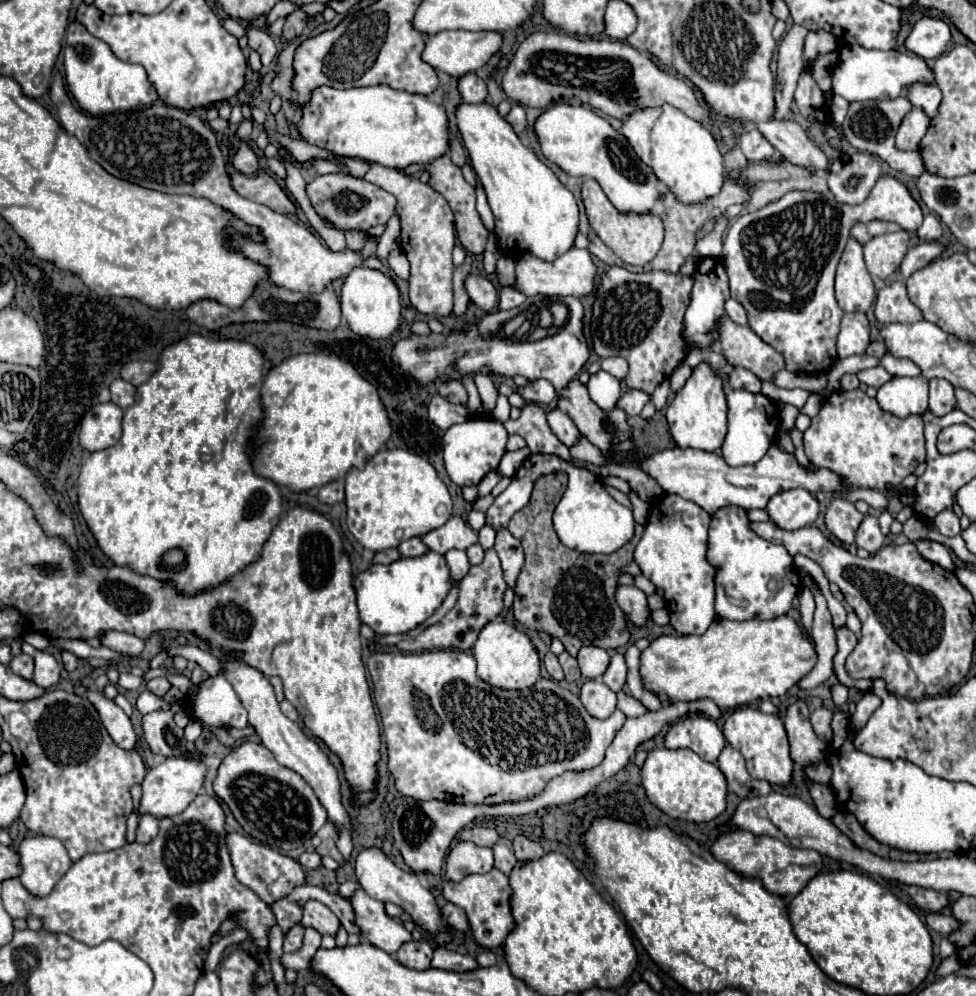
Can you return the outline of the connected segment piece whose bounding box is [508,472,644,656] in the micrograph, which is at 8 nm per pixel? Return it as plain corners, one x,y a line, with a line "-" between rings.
564,472
538,478
528,506
516,512
508,524
508,530
520,540
526,554
526,564
514,588
514,618
528,630
548,632
558,638
570,656
576,656
584,646
584,636
604,636
608,652
614,652
630,640
626,614
616,604
614,590
622,568
634,560
634,548
644,526
636,524
634,538
612,554
580,554
566,548
552,528
552,512
566,490
566,482
568,476

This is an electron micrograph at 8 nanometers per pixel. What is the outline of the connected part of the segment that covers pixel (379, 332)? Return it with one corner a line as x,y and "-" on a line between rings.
354,268
342,286
342,316
348,320
348,326
354,334
366,336
372,340
390,338
400,324
400,292
390,276
372,268

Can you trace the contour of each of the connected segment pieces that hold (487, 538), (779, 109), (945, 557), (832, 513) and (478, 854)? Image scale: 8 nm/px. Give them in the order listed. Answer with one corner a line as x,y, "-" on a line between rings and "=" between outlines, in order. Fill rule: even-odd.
484,526
480,532
478,532
478,536
480,536
480,546
484,548
484,550
490,550
492,546
494,546
494,538
496,538
496,532
494,532
494,528
492,526
=
794,24
778,48
778,76
776,76
776,118
788,118
794,104
796,82
804,70
802,50
808,30
=
918,540
916,548
918,548
920,556
926,558
928,562
938,564
938,566
942,566
946,570
956,570
956,566
954,566
954,562
952,562
946,546
942,546
938,542
932,542
932,540
=
834,498
826,510
826,528
844,544
852,544
856,530
864,514
860,514
852,502
844,498
=
458,842
446,858
446,878
458,882
468,874
486,874
492,866
492,848
480,848
474,842

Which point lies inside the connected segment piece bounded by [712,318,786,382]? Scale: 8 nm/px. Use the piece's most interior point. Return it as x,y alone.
742,347

